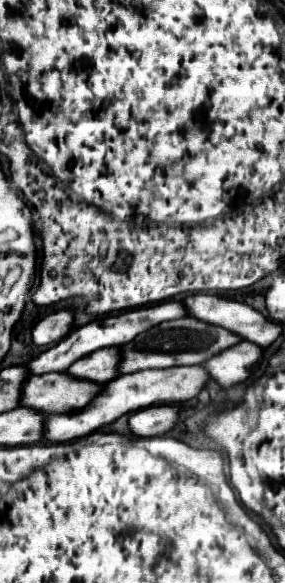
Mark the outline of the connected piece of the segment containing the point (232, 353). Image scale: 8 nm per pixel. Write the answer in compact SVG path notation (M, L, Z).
M240 342L210 360L204 362L204 368L210 372L210 376L224 388L240 384L250 378L252 368L262 358L262 348L254 342Z

